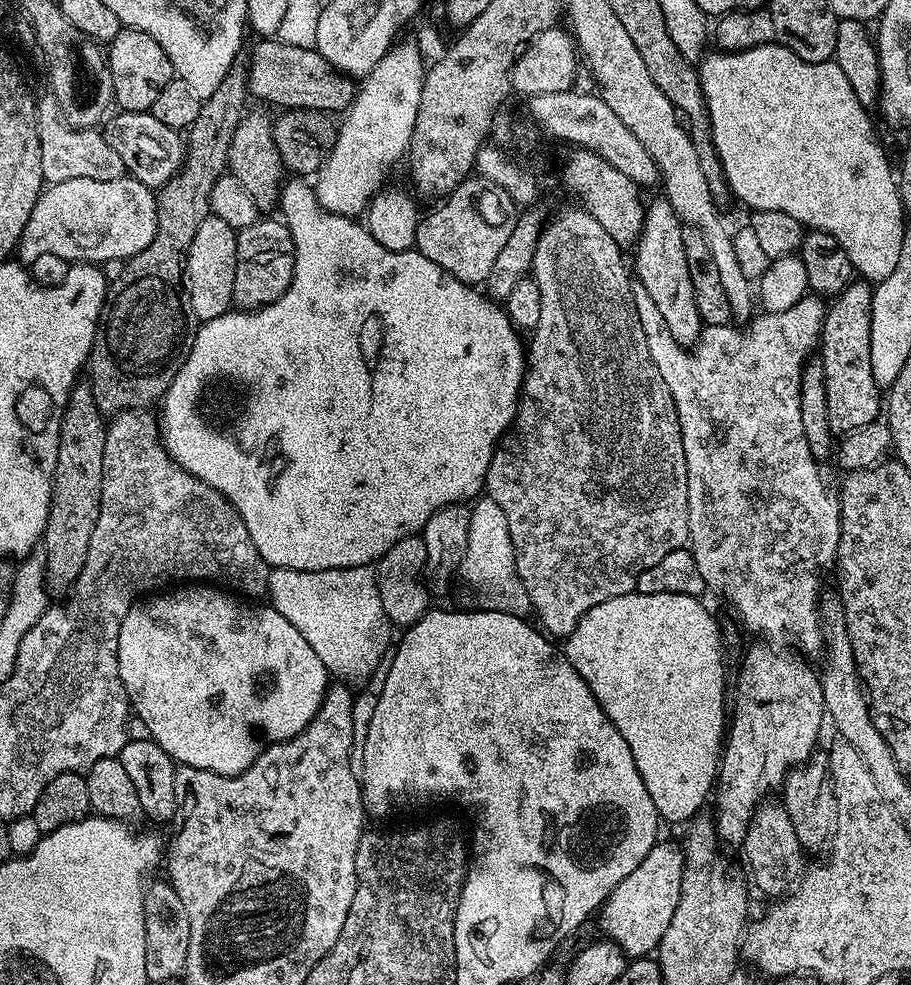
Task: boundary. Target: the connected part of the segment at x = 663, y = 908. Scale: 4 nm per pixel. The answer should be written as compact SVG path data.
M657 842L650 854L638 862L638 870L626 874L604 901L598 913L600 928L607 939L620 947L625 957L648 958L659 949L662 934L666 934L680 901L683 869L683 851L677 845L675 848L672 844Z

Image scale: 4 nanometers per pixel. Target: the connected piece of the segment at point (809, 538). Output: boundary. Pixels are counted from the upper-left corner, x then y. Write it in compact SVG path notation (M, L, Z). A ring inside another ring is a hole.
M639 282L633 283L632 293L634 306L638 310L638 322L642 322L642 330L646 334L646 347L650 349L650 358L654 358L658 374L662 374L666 382L678 414L688 471L688 544L694 562L698 562L698 571L704 579L705 589L712 591L713 588L736 611L736 616L744 623L745 630L753 632L756 638L763 638L768 642L785 640L788 643L785 645L795 646L801 653L816 652L819 648L821 651L826 644L826 632L822 624L820 628L820 571L828 567L831 569L836 562L840 541L840 498L833 489L832 492L828 489L828 484L820 473L821 465L814 458L814 454L810 454L810 446L806 446L806 434L802 430L800 389L806 365L810 360L808 355L811 352L813 355L820 343L820 331L824 328L825 301L815 294L806 294L797 304L790 306L790 310L761 311L751 317L747 325L749 328L745 332L740 328L732 328L731 323L709 324L701 330L700 337L689 350L674 340L674 334L670 334L658 306L654 306L650 294L646 294L646 286Z

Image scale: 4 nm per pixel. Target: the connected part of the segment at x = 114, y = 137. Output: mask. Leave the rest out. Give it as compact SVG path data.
M117 111L115 115L109 115L103 125L102 134L106 142L110 142L118 158L122 158L127 175L142 182L147 188L160 189L184 165L185 137L177 129L162 126L162 122L158 122L158 118L154 118L151 112Z

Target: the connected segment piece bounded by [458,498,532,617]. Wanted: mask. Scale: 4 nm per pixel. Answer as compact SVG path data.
M480 498L471 505L470 511L470 542L466 542L466 554L460 563L459 579L464 579L476 591L481 609L527 617L532 612L532 603L516 572L510 526L506 526L506 514L502 514L502 506L498 506L498 502L493 500Z

